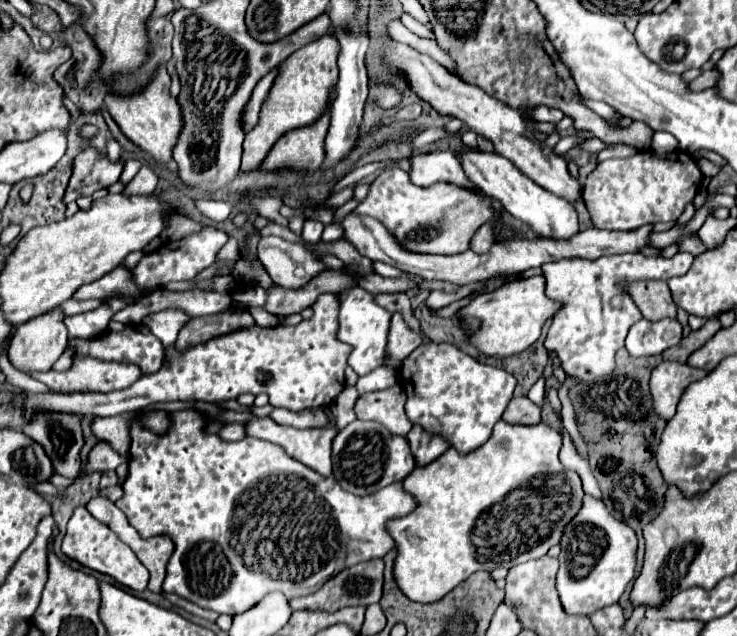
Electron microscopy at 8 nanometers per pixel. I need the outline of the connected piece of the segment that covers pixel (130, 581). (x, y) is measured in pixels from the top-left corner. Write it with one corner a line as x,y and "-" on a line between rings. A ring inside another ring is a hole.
84,506
74,510
72,518
67,524
67,531
62,540
62,552
70,560
76,560
78,564
82,564
90,570
96,570
100,574
106,574
106,576
114,578
116,582
120,582
122,586
128,586
136,592
142,592
148,586
150,574
142,566
142,562
136,558
136,554
108,526
98,522

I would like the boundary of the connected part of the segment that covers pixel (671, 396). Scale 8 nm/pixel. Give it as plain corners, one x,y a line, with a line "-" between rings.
660,362
652,370
650,392
654,398
656,414
670,420
676,412
676,404
690,382
704,378
708,372
680,362

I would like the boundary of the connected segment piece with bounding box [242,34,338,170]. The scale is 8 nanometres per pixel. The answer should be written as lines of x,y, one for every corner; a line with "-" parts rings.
326,34
326,36
318,38
316,42
306,44
304,48
296,50
278,68
278,76
268,92
268,98
264,100
264,104
260,108
260,120
258,120
256,128
252,128
246,134
244,154
242,154
242,170
250,170
250,168
258,166
282,134
286,134
288,130
312,124
314,120
318,120
324,114
330,92
338,80
336,48
338,48
336,38
332,34

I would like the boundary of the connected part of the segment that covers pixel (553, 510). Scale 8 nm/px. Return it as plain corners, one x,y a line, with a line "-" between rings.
500,420
492,438
480,448
468,454
448,448
432,464
414,468
404,480
404,488
418,498
420,506
416,512
388,522
388,532
392,532
398,548
394,576
400,590
414,602
436,602
478,570
494,570
510,560
514,560
514,564
538,560
552,546
560,544
566,524
580,512
584,498
580,476
566,470
558,460
560,448
560,430
544,422
536,426
516,426

